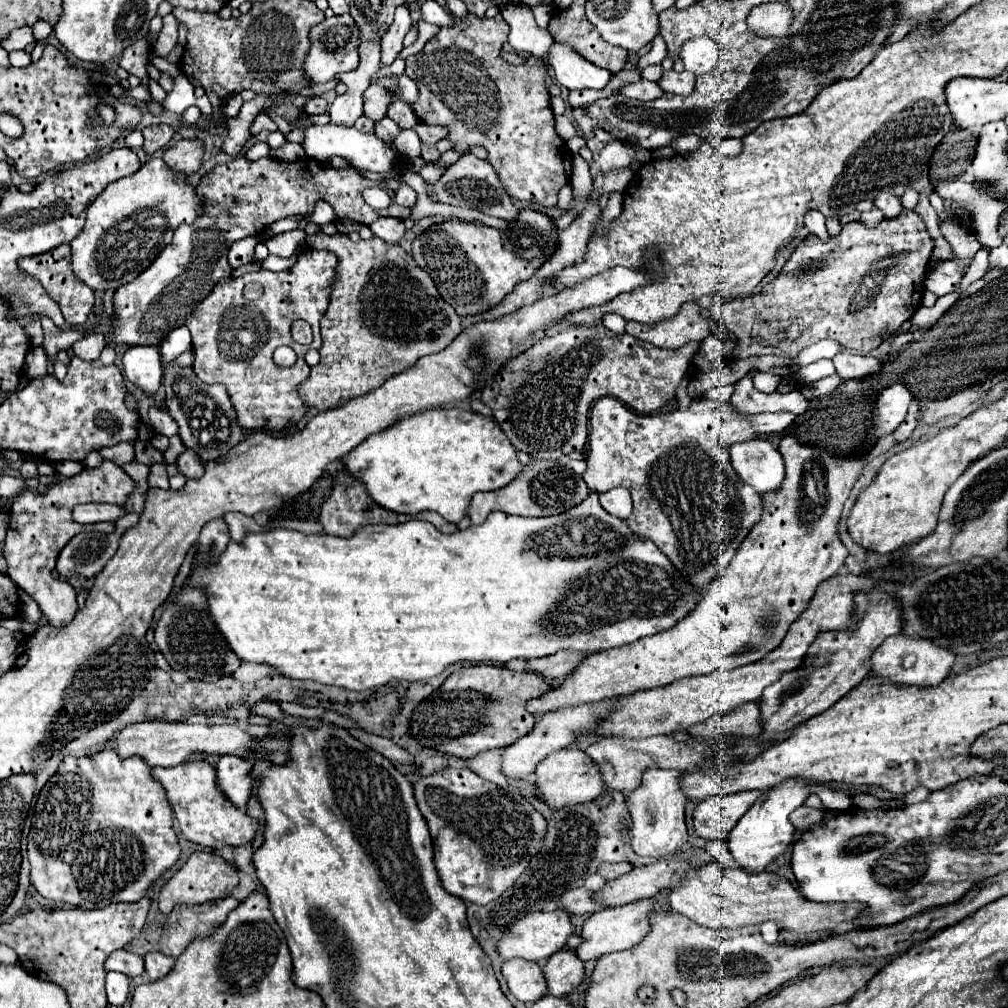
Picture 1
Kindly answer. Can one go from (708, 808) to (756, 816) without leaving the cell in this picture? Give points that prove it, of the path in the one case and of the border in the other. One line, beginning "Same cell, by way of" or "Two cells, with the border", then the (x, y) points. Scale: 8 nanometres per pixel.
Two cells, with the border (727, 840), (733, 827), (737, 825), (745, 816), (745, 813), (755, 804), (755, 801), (759, 799), (762, 792)

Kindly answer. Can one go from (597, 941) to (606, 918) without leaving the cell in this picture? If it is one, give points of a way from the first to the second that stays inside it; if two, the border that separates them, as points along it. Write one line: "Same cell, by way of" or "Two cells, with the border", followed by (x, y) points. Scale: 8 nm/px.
Same cell, by way of (600, 930)

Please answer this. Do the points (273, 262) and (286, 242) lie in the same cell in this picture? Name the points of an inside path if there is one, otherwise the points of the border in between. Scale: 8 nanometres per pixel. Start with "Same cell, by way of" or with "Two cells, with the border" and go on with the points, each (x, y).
Two cells, with the border (270, 254), (278, 255), (279, 257), (289, 258), (298, 249), (298, 246), (302, 242), (304, 242)

